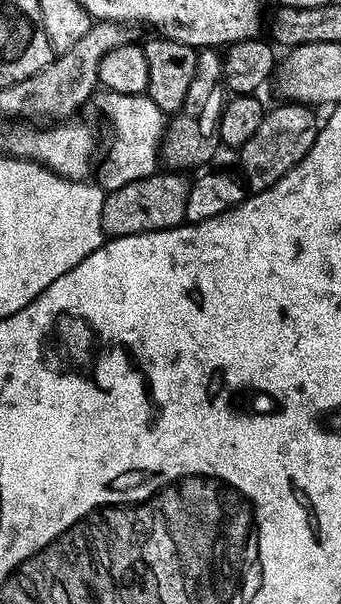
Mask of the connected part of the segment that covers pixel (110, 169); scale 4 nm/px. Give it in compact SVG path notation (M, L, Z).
M105 91L102 96L101 111L109 122L109 131L113 136L109 139L109 152L101 163L99 183L106 192L111 192L158 170L161 136L165 134L167 115L157 108L148 94L128 95Z

